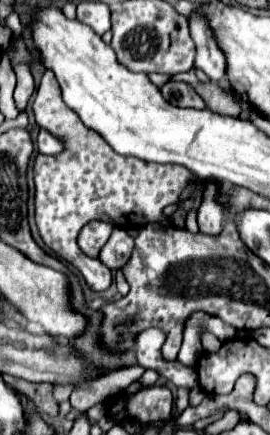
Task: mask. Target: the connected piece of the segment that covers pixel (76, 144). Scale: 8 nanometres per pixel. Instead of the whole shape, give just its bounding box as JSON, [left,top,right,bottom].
[32,71,192,293]

